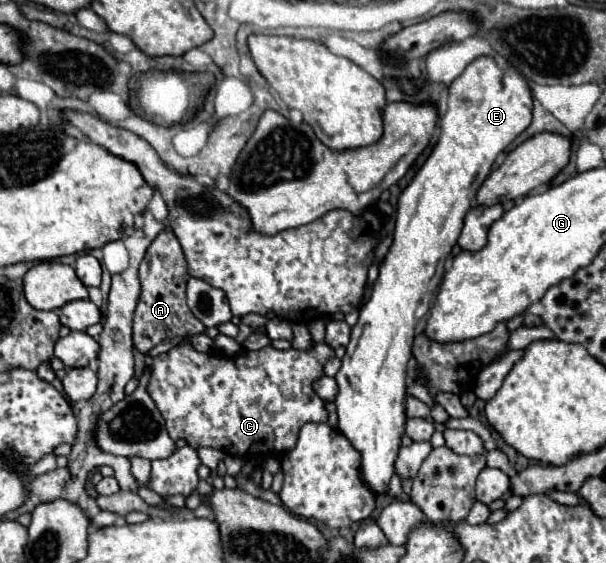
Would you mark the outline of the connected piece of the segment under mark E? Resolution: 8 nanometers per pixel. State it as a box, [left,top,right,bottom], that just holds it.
[335,57,533,493]

